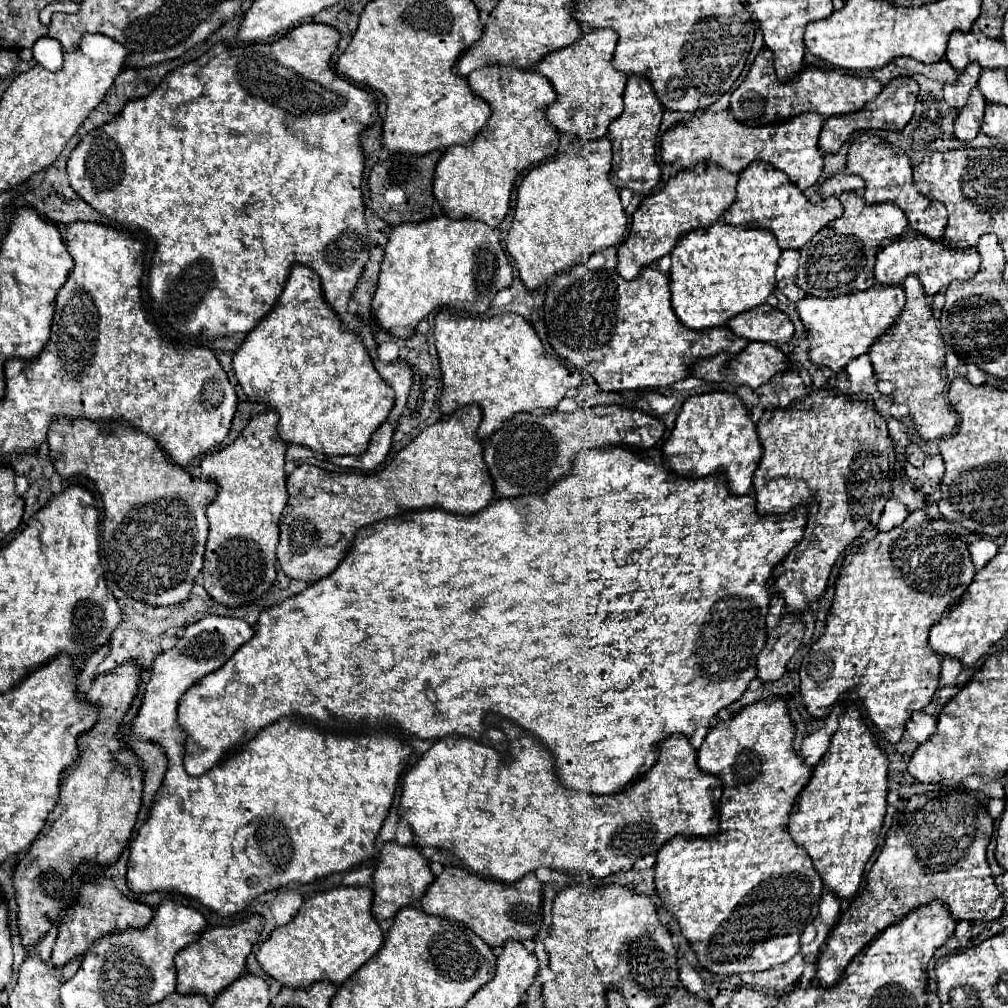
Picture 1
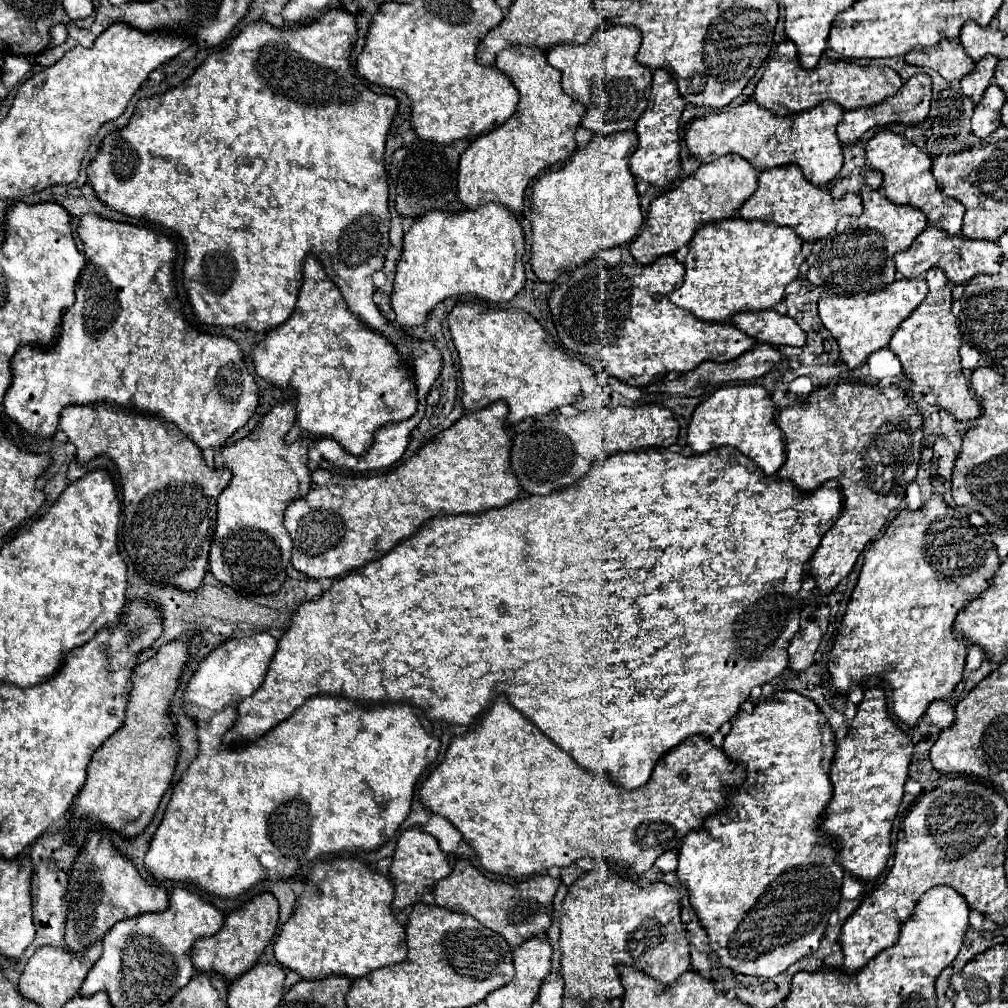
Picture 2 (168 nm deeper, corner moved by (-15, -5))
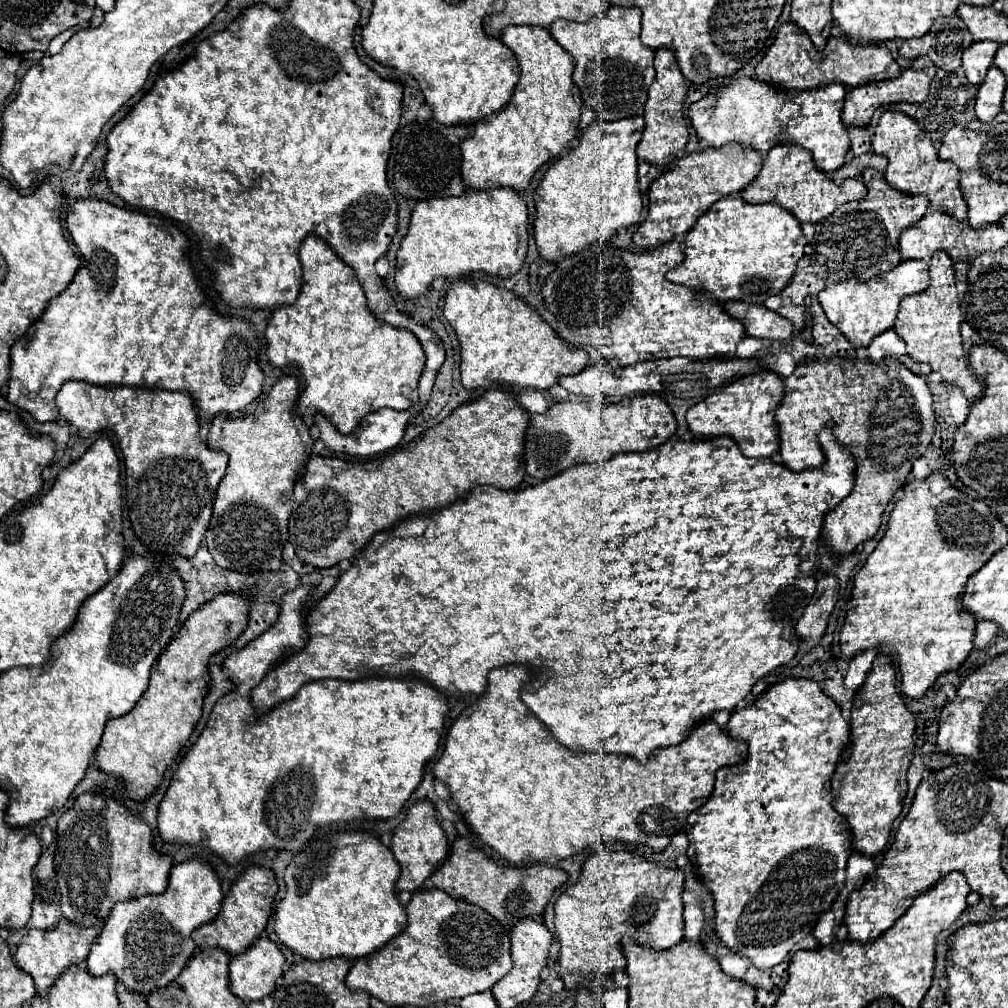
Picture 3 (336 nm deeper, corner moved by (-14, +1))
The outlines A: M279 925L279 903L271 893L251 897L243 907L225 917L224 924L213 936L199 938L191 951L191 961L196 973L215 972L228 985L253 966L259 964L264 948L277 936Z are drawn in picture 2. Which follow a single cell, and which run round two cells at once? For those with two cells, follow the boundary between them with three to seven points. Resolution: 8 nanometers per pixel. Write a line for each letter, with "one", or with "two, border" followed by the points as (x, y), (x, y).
A: one

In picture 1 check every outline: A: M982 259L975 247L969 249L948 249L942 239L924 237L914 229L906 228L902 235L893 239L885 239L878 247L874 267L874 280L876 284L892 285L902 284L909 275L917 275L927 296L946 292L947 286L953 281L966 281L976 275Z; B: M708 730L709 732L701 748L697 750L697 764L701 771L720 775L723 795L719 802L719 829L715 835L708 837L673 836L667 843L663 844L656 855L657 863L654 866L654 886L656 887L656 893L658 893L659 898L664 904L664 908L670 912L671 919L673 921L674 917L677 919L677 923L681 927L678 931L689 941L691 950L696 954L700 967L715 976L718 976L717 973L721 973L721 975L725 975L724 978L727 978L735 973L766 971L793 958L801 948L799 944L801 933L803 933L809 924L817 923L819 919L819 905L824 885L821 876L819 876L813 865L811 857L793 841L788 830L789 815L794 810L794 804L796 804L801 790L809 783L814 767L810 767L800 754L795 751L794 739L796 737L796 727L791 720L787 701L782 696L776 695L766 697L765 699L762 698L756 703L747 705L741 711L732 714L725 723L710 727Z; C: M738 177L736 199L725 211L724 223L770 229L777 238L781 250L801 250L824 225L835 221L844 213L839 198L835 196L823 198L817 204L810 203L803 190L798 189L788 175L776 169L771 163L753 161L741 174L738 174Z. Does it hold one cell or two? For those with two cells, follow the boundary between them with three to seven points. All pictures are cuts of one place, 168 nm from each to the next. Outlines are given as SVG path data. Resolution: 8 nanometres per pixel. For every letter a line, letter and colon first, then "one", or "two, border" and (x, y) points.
A: one
B: one
C: one

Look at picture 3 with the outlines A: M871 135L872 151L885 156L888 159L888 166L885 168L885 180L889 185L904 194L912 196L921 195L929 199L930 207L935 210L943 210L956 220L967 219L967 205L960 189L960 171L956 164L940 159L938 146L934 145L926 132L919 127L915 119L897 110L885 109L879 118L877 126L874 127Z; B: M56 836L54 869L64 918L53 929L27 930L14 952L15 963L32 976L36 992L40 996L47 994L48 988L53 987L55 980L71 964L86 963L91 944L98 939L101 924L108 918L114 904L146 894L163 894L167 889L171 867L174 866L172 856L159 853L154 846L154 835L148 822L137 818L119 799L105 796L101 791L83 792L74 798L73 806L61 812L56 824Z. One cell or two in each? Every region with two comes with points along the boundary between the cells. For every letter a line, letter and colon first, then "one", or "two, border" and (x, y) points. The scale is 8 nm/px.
A: one
B: two, border (64, 918), (66, 917), (79, 926), (84, 927), (100, 924)

